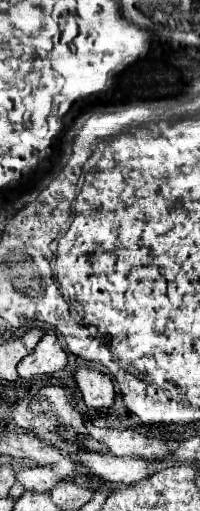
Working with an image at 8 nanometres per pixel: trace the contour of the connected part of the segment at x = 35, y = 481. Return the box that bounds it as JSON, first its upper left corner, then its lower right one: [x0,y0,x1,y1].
[16,467,60,493]

